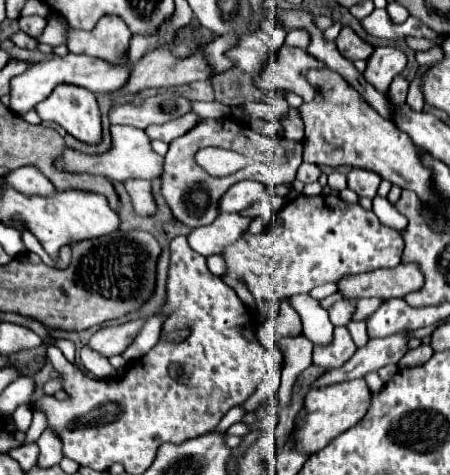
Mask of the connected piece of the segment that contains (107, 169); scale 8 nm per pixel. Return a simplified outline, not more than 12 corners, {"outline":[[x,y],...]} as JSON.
{"outline":[[113,125],[105,155],[65,149],[69,173],[151,181],[165,159],[141,129]]}

